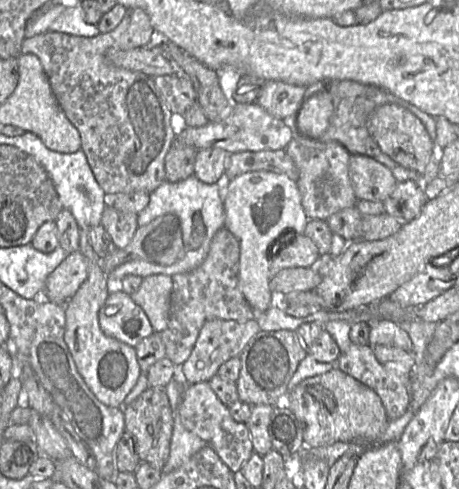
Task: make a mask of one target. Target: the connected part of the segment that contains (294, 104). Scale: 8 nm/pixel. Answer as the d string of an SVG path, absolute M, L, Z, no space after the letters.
M269 80L255 103L276 118L295 117L303 104L306 88L307 86Z

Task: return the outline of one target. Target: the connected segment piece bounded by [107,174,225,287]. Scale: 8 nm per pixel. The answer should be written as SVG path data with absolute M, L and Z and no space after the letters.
M194 174L179 182L164 180L162 184L149 194L148 205L138 214L138 226L144 226L157 217L165 214L174 214L178 217L182 230L183 247L178 259L171 265L160 265L143 259L127 261L108 275L113 286L117 286L126 275L137 275L142 278L152 274L175 274L191 271L200 266L205 260L210 243L215 233L225 226L224 212L224 187L222 183L206 184L200 181Z

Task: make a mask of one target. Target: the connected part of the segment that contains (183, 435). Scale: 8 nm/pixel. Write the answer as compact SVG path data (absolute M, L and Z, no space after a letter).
M178 411L174 412L173 431L170 443L170 453L167 462L161 469L163 473L169 473L182 464L208 443L187 430L181 422Z

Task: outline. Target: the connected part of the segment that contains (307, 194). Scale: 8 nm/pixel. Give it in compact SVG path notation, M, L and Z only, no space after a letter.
M295 135L286 147L299 170L296 181L301 194L302 207L308 219L327 220L345 208L355 207L358 199L349 178L350 153L339 142L321 142L303 135Z

